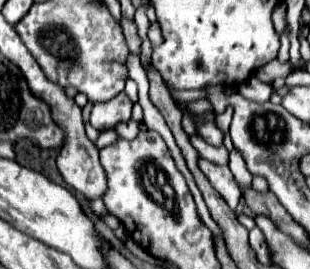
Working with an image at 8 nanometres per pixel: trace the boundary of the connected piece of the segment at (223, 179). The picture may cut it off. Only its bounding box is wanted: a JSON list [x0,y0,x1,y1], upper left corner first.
[198,158,240,210]

